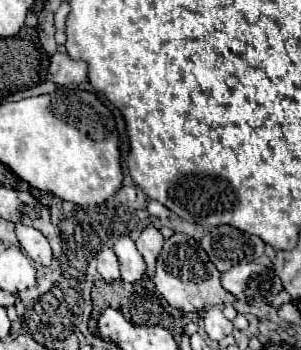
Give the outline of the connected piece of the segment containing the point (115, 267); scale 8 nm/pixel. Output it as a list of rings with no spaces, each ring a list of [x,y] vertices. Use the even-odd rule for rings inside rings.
[[[103,248],[97,256],[97,270],[99,274],[111,282],[111,280],[117,280],[121,278],[121,272],[119,272],[119,262],[117,262],[117,256],[113,252],[113,248]]]

